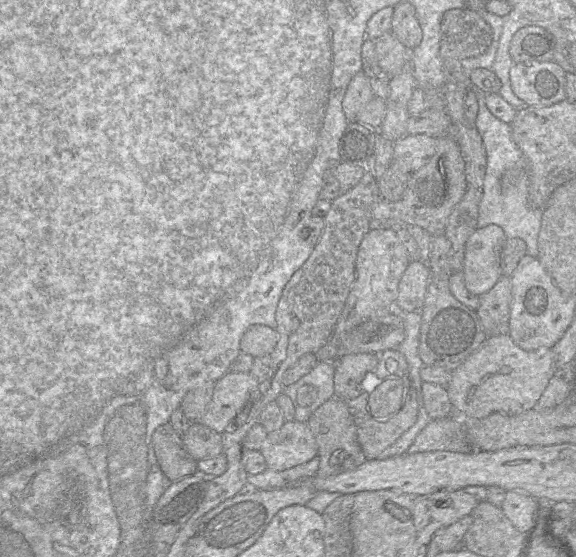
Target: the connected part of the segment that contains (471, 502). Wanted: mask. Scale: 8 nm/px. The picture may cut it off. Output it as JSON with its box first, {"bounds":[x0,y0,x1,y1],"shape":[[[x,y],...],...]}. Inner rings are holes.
{"bounds":[427,490,479,526],"shape":[[[465,490],[438,492],[427,497],[431,520],[449,526],[470,515],[479,501]]]}

